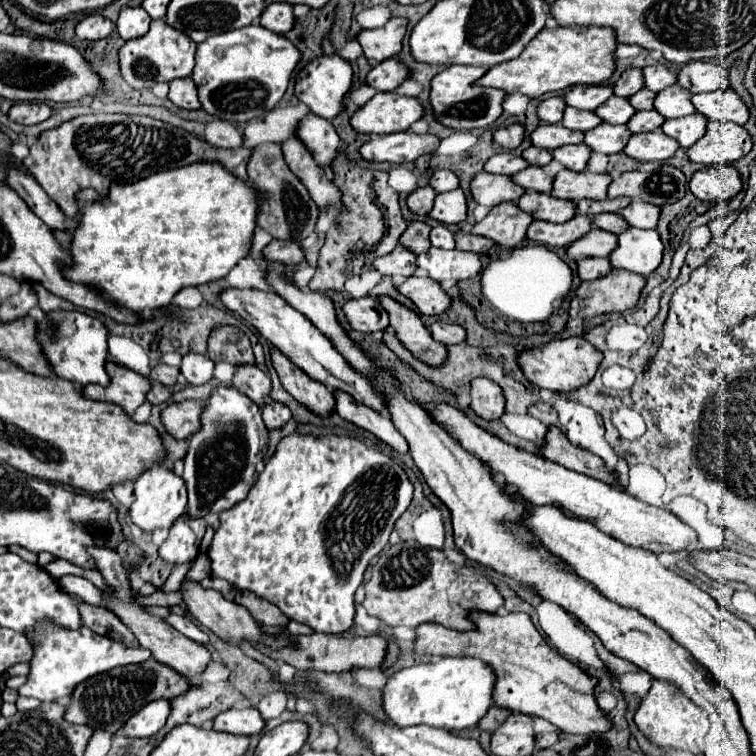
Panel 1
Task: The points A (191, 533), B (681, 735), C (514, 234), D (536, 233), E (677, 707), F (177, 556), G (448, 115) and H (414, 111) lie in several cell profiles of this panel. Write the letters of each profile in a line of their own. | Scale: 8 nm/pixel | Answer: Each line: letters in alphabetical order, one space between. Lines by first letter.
A F
B E
C
D
G
H

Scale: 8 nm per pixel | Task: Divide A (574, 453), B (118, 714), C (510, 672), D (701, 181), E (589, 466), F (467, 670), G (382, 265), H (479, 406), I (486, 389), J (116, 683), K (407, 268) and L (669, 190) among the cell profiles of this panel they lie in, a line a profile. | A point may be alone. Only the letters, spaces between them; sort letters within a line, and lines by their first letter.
A E
B J
C
D
F
G K
H I
L

